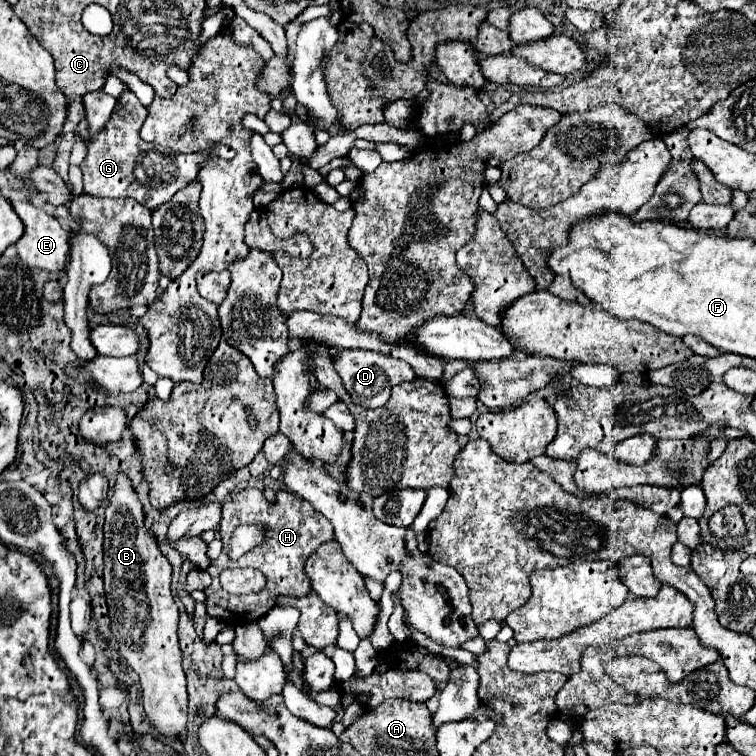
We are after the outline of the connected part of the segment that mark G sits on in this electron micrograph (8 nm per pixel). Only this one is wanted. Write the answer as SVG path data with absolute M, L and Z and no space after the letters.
M125 91L123 97L117 101L113 113L111 113L109 125L105 125L105 129L97 135L99 141L89 141L89 153L81 165L81 169L83 169L83 193L87 193L91 197L111 197L111 199L131 197L131 199L139 201L141 205L145 205L147 209L155 211L165 201L169 201L177 191L181 191L181 187L197 181L197 173L199 173L201 163L203 163L203 155L199 155L199 153L175 153L171 149L161 149L161 151L157 151L157 165L153 165L153 161L151 161L151 167L157 167L157 169L151 169L151 171L145 169L145 159L149 161L149 153L153 153L153 149L139 137L139 129L141 129L145 117L147 117L147 107L143 107L139 103L135 93Z

